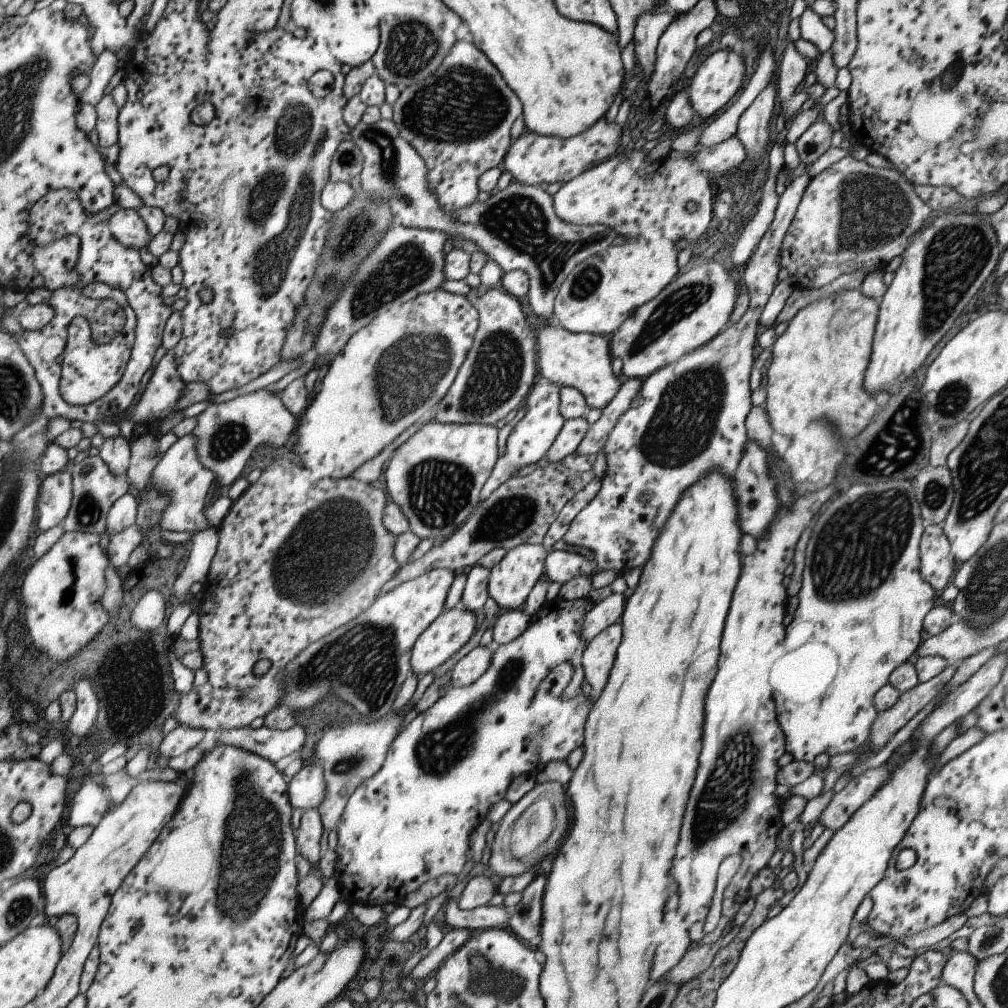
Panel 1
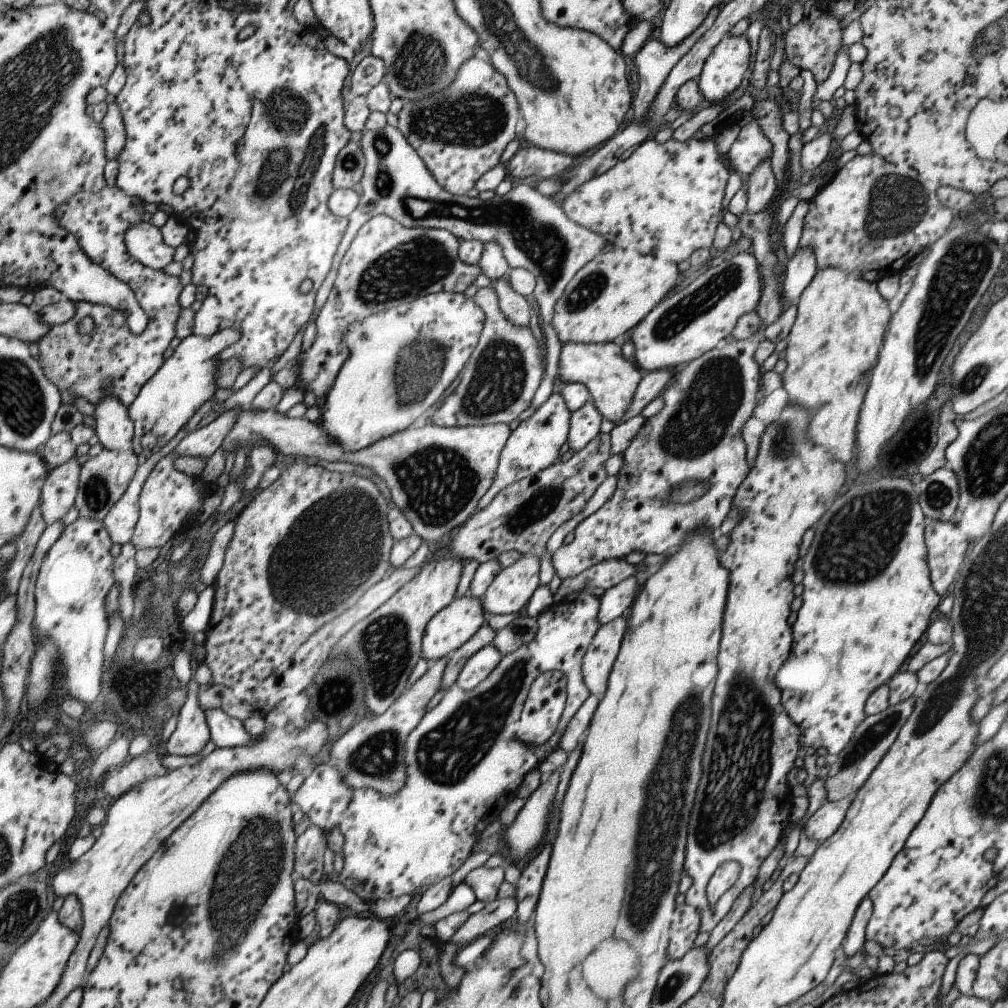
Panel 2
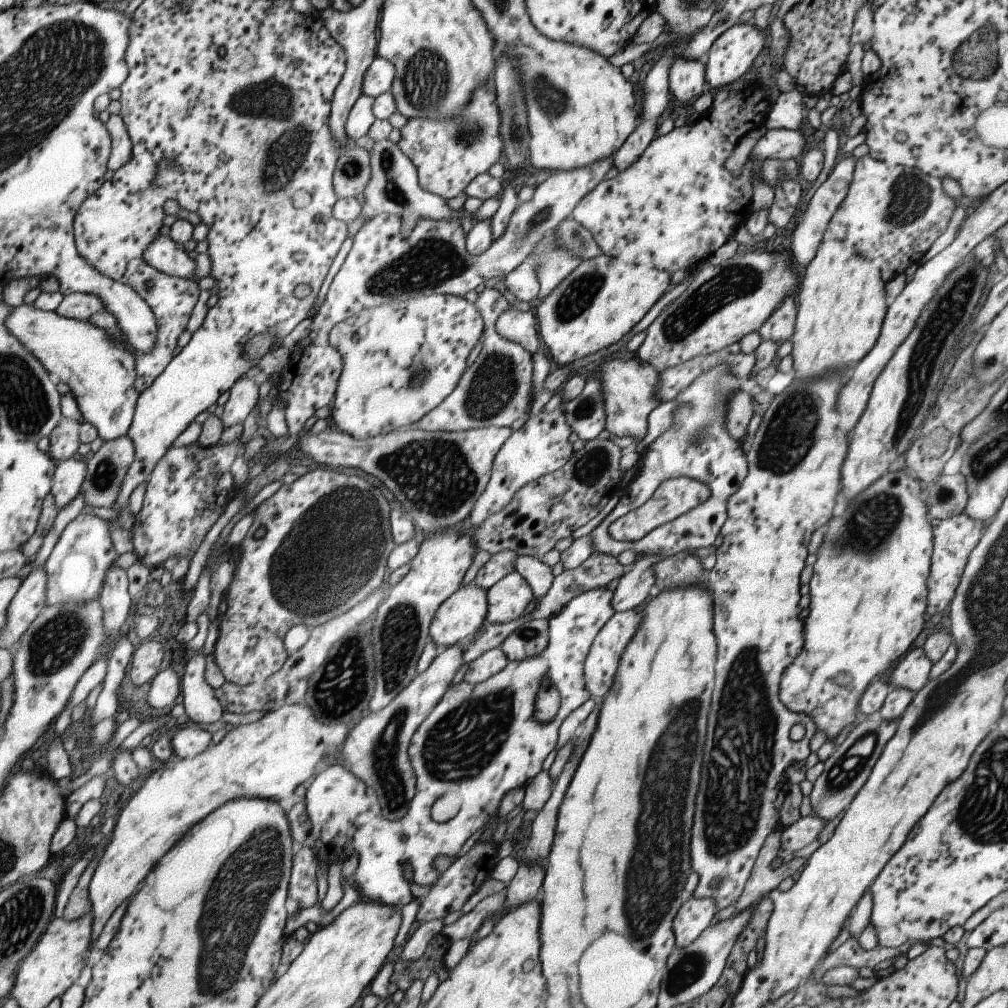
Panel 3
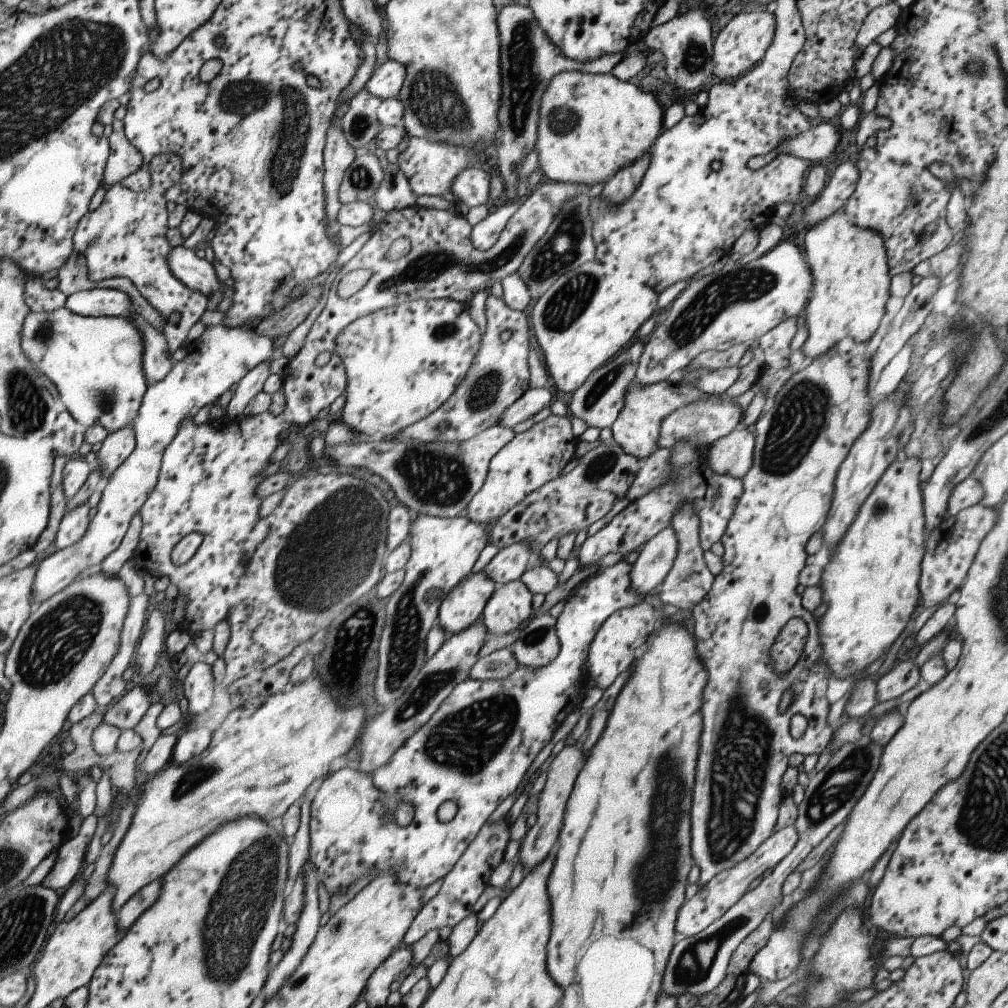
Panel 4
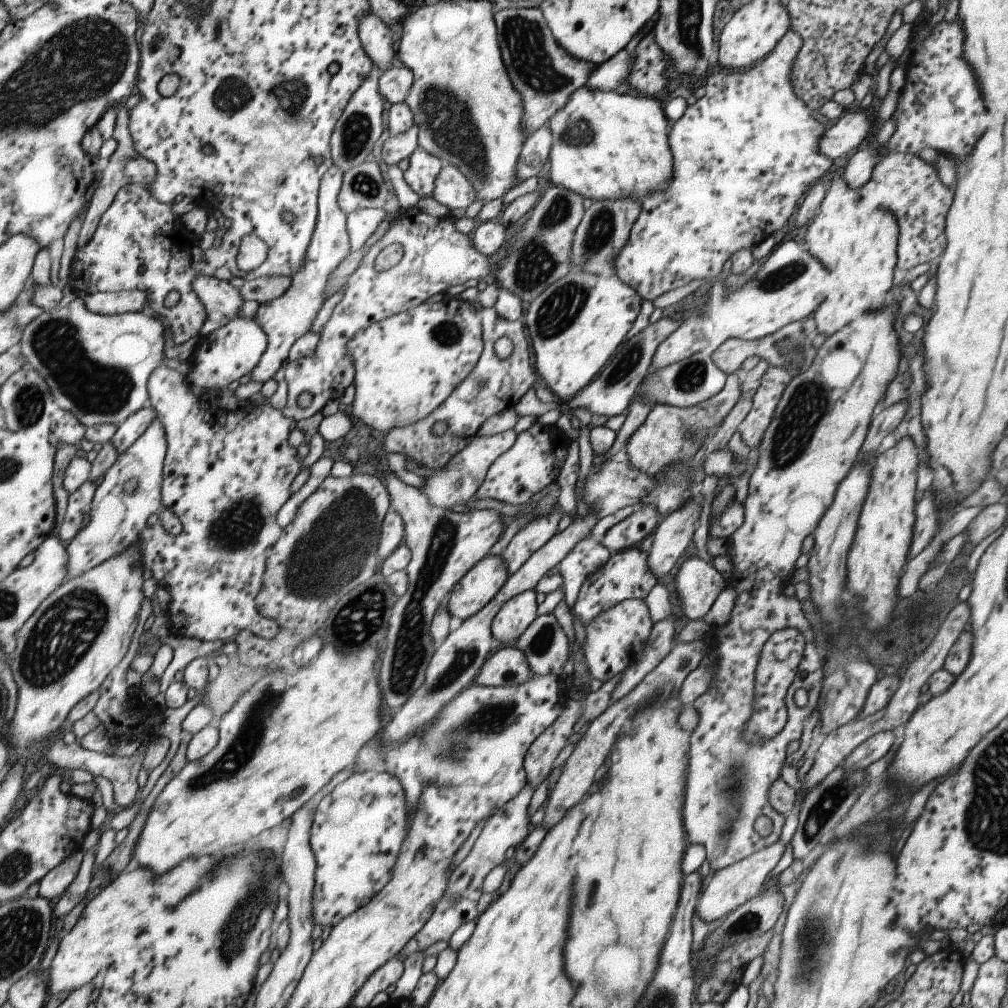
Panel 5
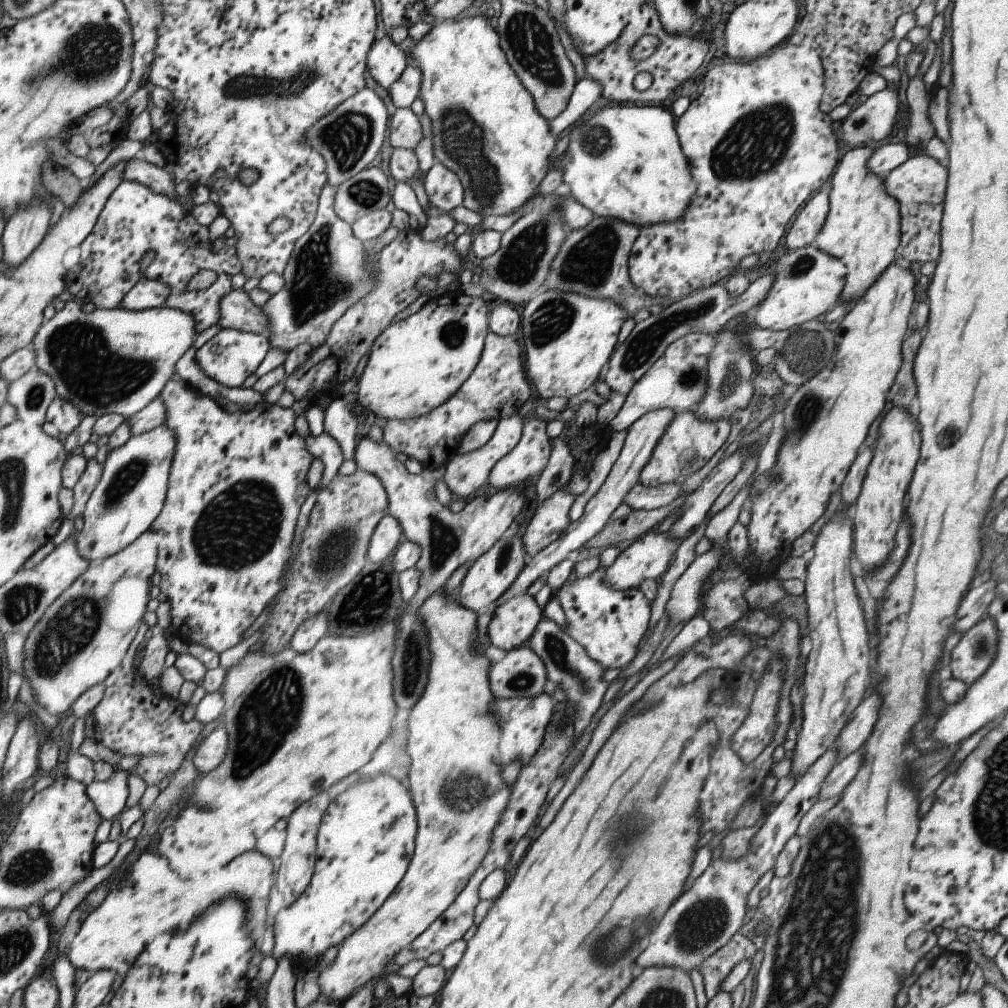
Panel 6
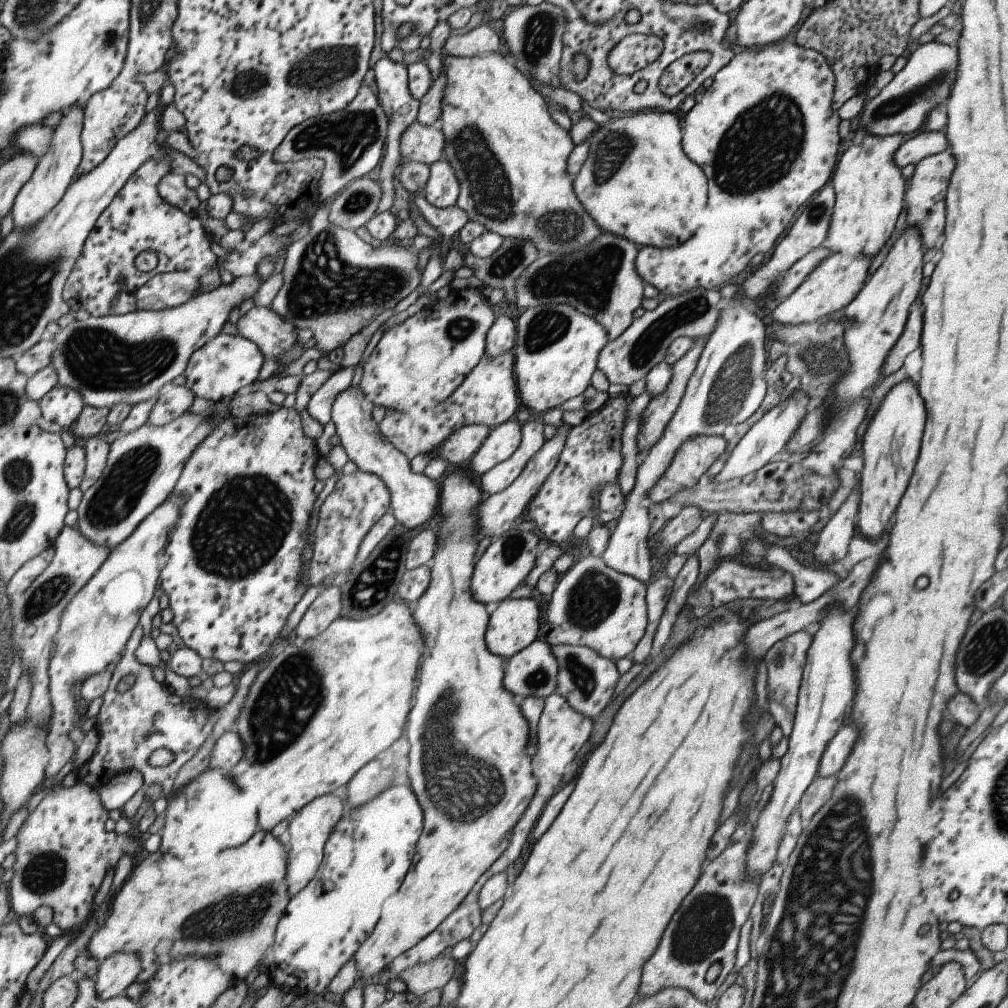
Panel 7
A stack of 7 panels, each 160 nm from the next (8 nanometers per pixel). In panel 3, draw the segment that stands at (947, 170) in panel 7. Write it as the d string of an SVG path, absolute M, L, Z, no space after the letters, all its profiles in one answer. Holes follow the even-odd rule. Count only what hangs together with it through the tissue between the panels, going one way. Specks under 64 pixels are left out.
M868 154L854 161L854 171L845 198L829 219L822 240L837 239L845 243L858 257L872 259L879 264L881 280L886 283L894 275L903 273L907 266L919 264L922 256L929 250L935 239L946 229L950 220L955 200L950 199L942 189L942 182L937 176L923 174L916 165L919 154L898 154L897 158L909 166L899 166L888 161L873 158Z

